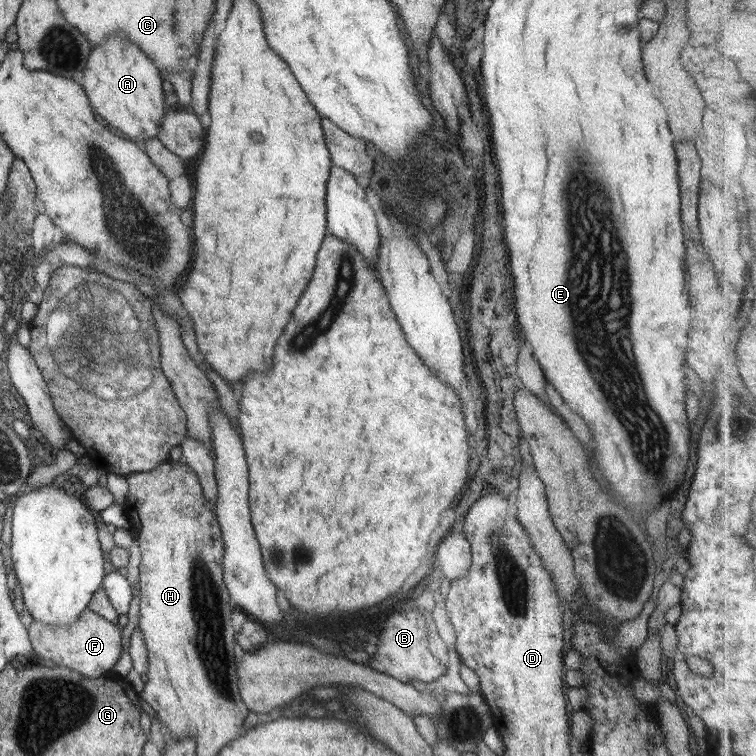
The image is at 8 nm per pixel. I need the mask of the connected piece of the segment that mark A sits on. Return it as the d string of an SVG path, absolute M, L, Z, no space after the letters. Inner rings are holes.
M119 36L107 38L99 48L91 50L87 59L81 86L97 116L107 121L107 126L123 132L136 143L156 138L163 116L168 111L168 102L161 90L163 79L158 68L139 52L137 46Z

